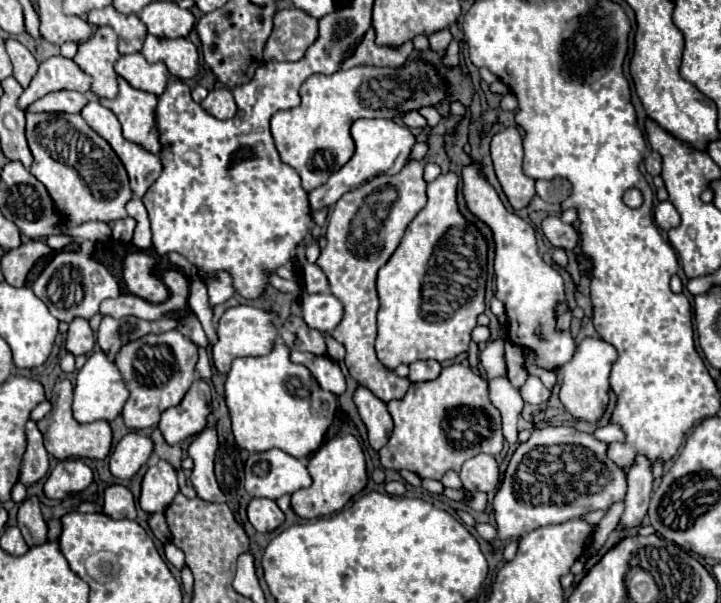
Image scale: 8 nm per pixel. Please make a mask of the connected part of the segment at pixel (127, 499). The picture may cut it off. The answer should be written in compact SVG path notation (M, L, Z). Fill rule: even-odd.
M112 484L104 490L104 508L102 512L110 518L126 518L134 520L136 518L136 506L132 492L126 486Z

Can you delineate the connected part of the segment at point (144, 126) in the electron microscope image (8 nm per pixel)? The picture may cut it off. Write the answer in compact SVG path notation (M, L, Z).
M120 78L120 94L114 100L100 100L110 108L122 124L124 138L140 144L152 154L160 154L162 142L156 126L156 102L154 94L132 88L124 78Z

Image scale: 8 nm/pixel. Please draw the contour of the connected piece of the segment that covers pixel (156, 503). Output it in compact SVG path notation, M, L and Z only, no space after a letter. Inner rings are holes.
M158 460L144 474L140 508L148 514L164 512L172 502L172 498L176 496L176 492L178 492L178 480L174 468L168 462Z

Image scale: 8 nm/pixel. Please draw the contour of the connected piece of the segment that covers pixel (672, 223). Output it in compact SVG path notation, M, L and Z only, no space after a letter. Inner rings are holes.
M660 202L654 208L654 220L662 230L670 230L680 226L680 214L676 212L676 208L670 202Z

